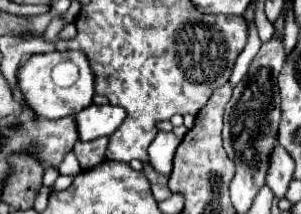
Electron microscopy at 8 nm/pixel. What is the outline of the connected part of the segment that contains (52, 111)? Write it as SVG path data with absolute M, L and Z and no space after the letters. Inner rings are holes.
M49 52L49 54L33 54L17 72L17 80L19 80L19 88L25 96L25 102L31 106L31 110L39 116L39 118L47 118L47 120L57 120L57 118L65 118L65 116L73 116L77 112L81 112L83 108L93 104L93 72L91 66L87 64L87 56L83 52ZM63 60L73 60L79 68L79 80L69 86L69 88L59 88L53 84L51 80L51 70L63 62Z

